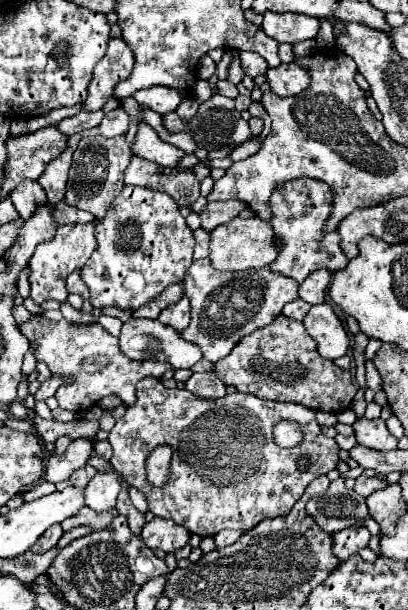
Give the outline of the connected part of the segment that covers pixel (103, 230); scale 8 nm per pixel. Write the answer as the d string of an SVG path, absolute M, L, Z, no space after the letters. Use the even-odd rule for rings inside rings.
M125 185L109 213L95 227L97 249L81 269L91 291L93 307L139 309L155 299L167 285L181 283L193 263L193 231L185 225L179 205L167 193Z

